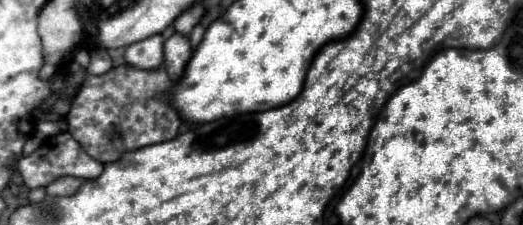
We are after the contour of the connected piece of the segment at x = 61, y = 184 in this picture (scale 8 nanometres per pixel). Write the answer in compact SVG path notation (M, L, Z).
M67 177L67 179L57 179L55 183L51 183L47 187L47 195L55 195L55 197L69 197L73 195L79 187L81 187L81 179L75 177Z

